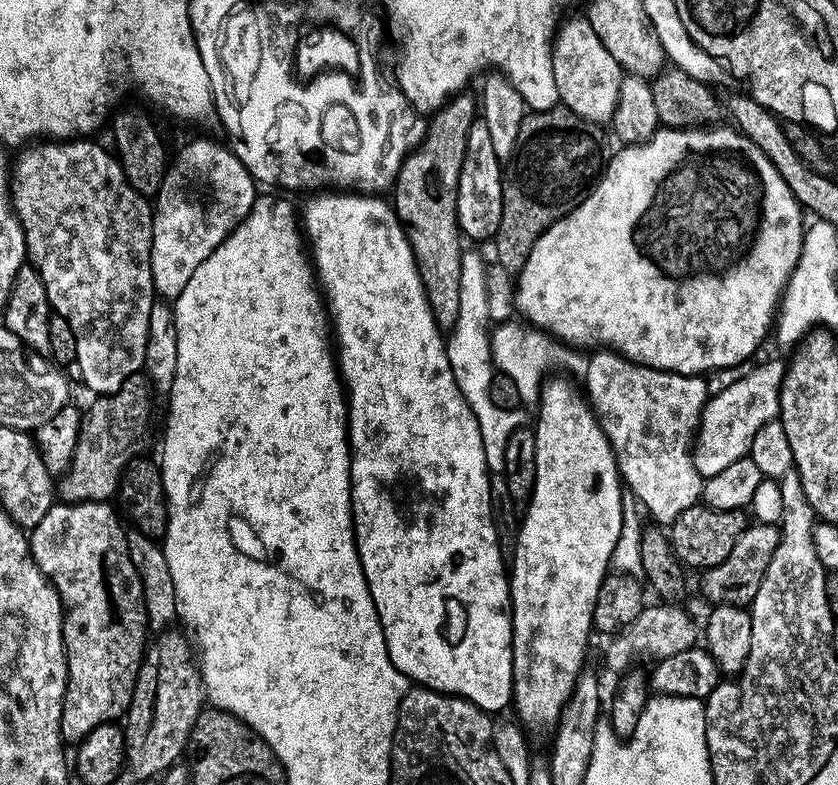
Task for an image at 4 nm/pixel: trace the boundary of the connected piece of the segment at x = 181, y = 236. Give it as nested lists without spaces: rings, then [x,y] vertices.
[[[192,140],[184,148],[184,153],[175,158],[174,164],[180,168],[192,168],[196,176],[205,176],[212,187],[212,197],[203,208],[184,192],[184,180],[175,170],[164,174],[164,184],[154,198],[152,213],[152,253],[150,270],[155,295],[164,302],[174,302],[186,290],[194,270],[214,254],[214,250],[250,214],[258,195],[257,181],[246,170],[244,163],[227,147],[216,140]]]

